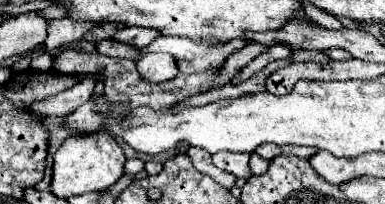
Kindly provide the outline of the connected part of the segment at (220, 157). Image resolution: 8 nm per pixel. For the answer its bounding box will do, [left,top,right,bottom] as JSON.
[212,152,250,178]

